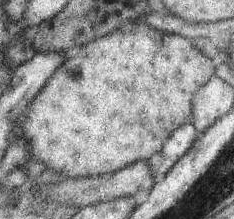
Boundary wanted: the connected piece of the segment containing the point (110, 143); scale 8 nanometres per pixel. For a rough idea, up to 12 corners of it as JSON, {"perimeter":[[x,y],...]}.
{"perimeter":[[128,22],[25,109],[64,178],[148,159],[215,75],[190,39]]}

